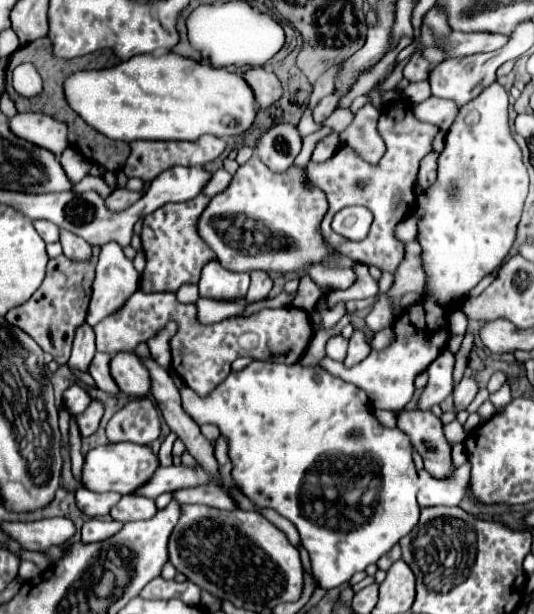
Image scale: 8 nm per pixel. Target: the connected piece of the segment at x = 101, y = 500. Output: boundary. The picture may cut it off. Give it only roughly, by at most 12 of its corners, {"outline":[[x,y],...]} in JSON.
{"outline":[[85,487],[75,503],[87,517],[107,517],[121,499],[117,493],[93,493]]}

